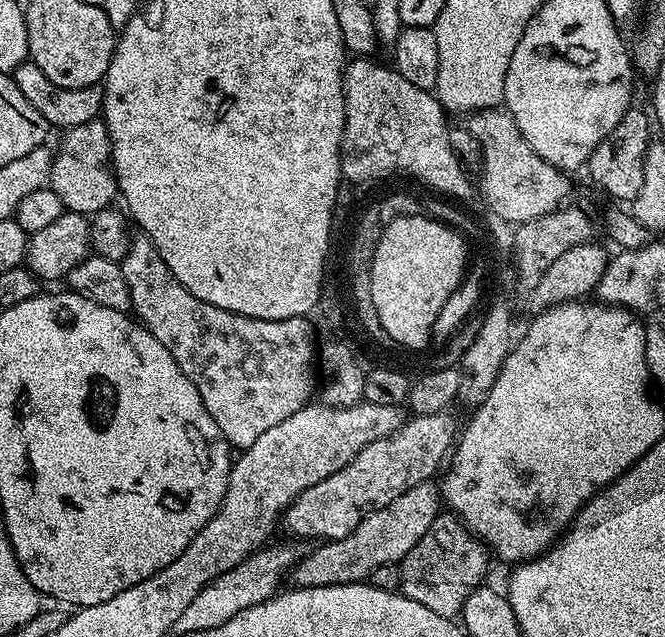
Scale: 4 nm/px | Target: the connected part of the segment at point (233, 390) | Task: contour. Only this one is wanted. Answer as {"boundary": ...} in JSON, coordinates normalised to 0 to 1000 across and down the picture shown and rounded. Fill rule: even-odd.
{"boundary":[[[215,367],[198,372],[198,391],[189,405],[179,410],[183,436],[189,436],[189,455],[195,455],[197,488],[203,501],[256,549],[262,568],[274,575],[274,587],[292,600],[298,619],[304,619],[304,631],[322,656],[328,675],[334,675],[337,689],[350,705],[365,706],[382,700],[400,675],[418,669],[418,662],[430,662],[436,650],[454,644],[471,626],[469,622],[469,571],[478,565],[478,532],[472,513],[463,499],[444,496],[423,502],[389,502],[364,493],[352,493],[346,487],[334,487],[328,480],[316,480],[316,474],[304,474],[304,468],[292,468],[268,436],[244,411],[244,399]]]}

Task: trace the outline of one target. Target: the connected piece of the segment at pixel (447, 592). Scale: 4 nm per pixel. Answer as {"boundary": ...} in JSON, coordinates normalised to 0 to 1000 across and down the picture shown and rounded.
{"boundary":[[[663,807],[656,812],[647,832],[629,845],[623,863],[617,863],[617,870],[611,870],[611,876],[602,881],[600,928],[611,939],[623,939],[623,945],[653,958],[653,964],[690,969],[696,962],[701,939],[707,939],[714,923],[729,915],[734,879],[737,867],[728,849],[702,829],[690,810]]]}

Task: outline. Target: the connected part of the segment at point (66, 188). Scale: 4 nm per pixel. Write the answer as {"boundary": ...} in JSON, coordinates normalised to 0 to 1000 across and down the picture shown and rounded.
{"boundary":[[[155,187],[129,192],[129,198],[111,198],[95,209],[90,234],[83,234],[72,289],[93,311],[104,333],[137,336],[164,325],[176,312],[174,273],[168,268],[168,224]]]}

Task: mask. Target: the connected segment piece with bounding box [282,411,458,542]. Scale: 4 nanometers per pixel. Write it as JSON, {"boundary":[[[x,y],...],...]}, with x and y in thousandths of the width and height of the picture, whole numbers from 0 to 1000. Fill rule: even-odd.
{"boundary":[[[678,645],[621,651],[609,658],[606,670],[597,678],[556,694],[556,700],[550,700],[528,725],[514,732],[514,738],[496,744],[496,750],[484,757],[472,757],[466,769],[454,769],[454,776],[448,776],[445,786],[427,804],[426,827],[433,827],[445,841],[477,841],[477,849],[481,851],[520,845],[520,838],[526,838],[526,832],[532,832],[532,826],[538,826],[547,810],[592,788],[592,782],[598,782],[598,776],[611,776],[617,763],[629,763],[629,757],[636,754],[650,754],[654,741],[663,739],[671,717],[681,708],[689,691],[689,670],[686,672],[686,659],[680,651]]]}

